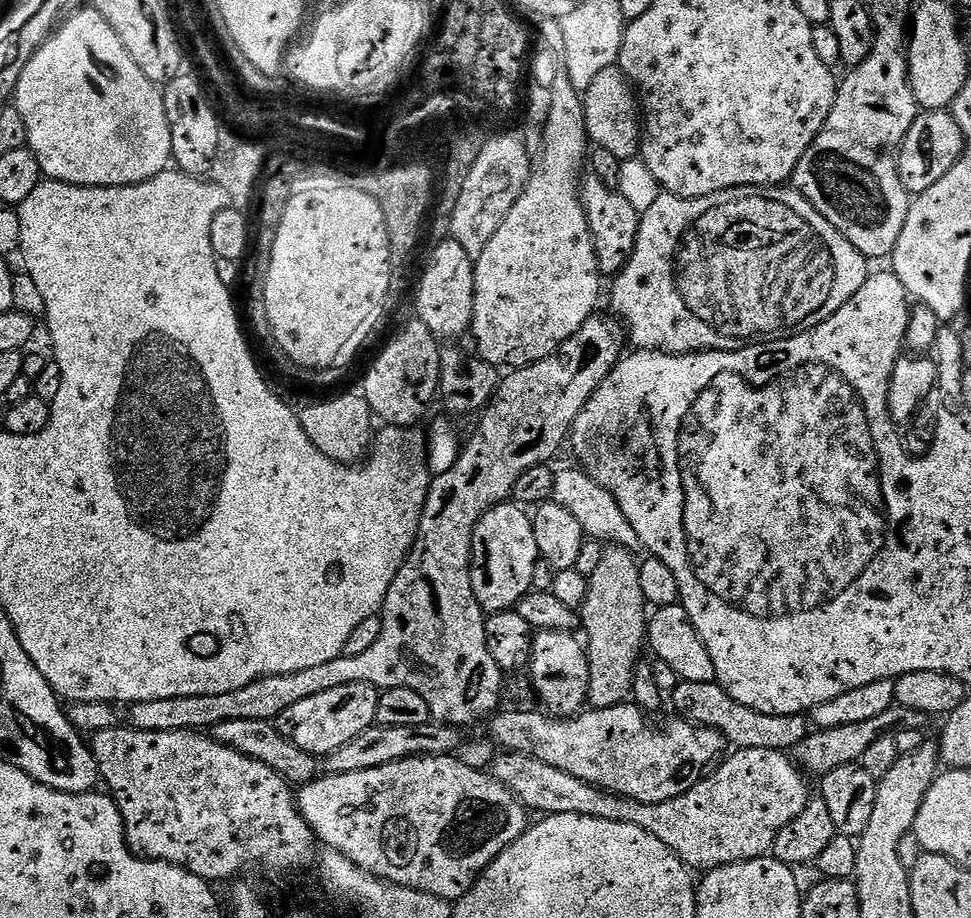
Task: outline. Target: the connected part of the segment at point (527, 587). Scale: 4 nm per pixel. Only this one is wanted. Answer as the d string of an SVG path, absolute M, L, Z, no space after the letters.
M505 502L491 508L478 522L472 539L472 589L486 614L511 612L533 591L536 564L541 563L534 542L532 516L521 505Z

